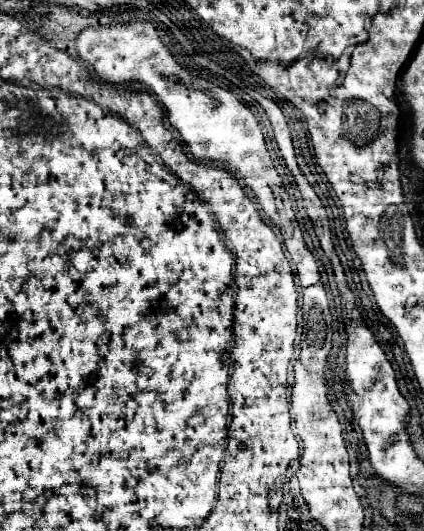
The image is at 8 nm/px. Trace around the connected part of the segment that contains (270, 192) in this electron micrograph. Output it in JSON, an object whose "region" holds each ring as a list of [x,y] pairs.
{"region":[[[137,20],[127,24],[85,28],[79,34],[75,46],[79,56],[89,62],[103,80],[113,84],[139,82],[145,90],[149,90],[157,98],[157,102],[167,108],[171,126],[179,130],[193,158],[221,162],[231,168],[231,172],[237,174],[237,178],[245,182],[245,186],[253,192],[265,218],[277,230],[281,230],[287,252],[291,254],[297,268],[301,292],[325,290],[321,284],[317,262],[305,246],[299,224],[293,218],[289,194],[273,166],[259,122],[249,110],[249,106],[241,104],[229,90],[223,90],[199,76],[191,76],[179,62],[175,62],[173,54],[161,42],[157,30],[149,22]]]}

